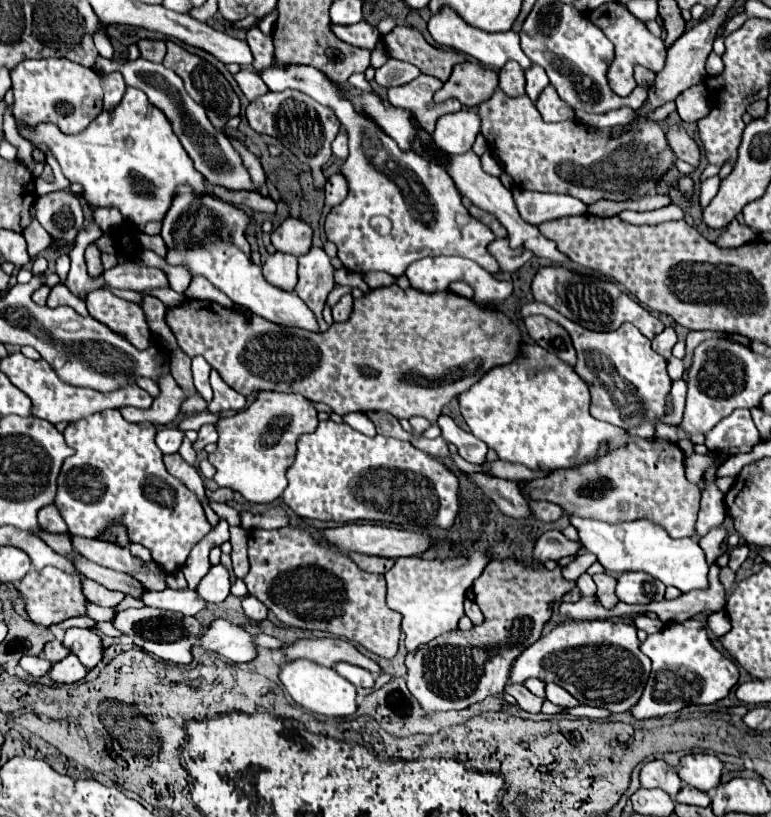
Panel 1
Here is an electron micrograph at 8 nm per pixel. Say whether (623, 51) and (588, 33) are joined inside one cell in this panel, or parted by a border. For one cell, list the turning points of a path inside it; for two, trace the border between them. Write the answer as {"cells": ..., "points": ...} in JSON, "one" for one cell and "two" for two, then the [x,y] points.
{"cells":"two","points":[[594,24],[606,34],[608,40],[614,45],[614,59],[611,61],[607,71],[610,88],[615,92],[615,95],[627,97],[637,85]]}

